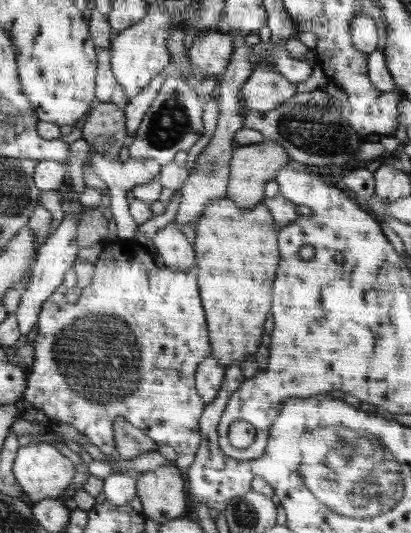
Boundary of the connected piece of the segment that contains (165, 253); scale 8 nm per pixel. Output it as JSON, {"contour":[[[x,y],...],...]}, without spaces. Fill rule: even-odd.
{"contour":[[[175,222],[168,223],[152,237],[157,257],[169,269],[175,272],[187,272],[195,269],[197,254],[194,246],[187,242],[180,227]]]}

